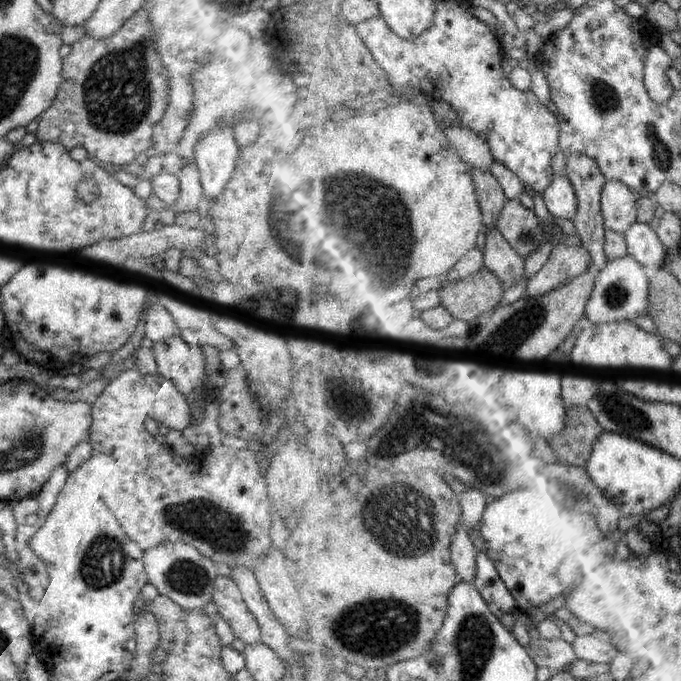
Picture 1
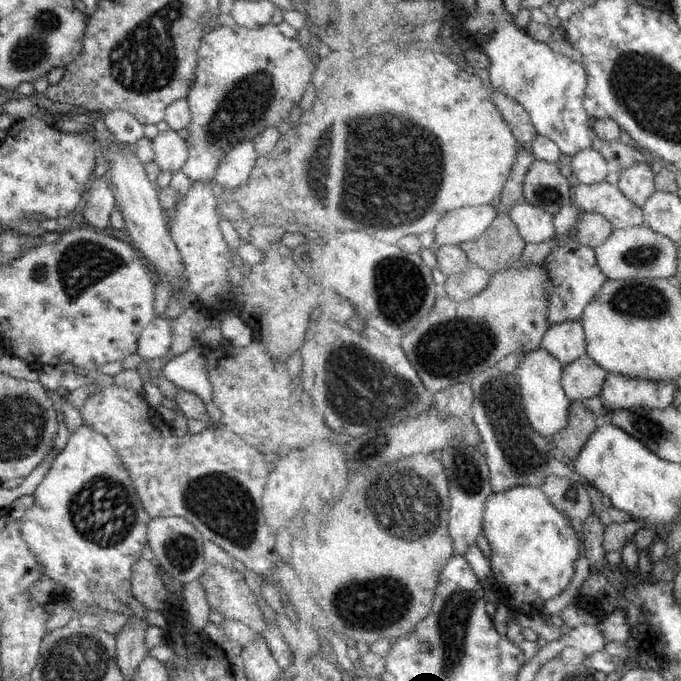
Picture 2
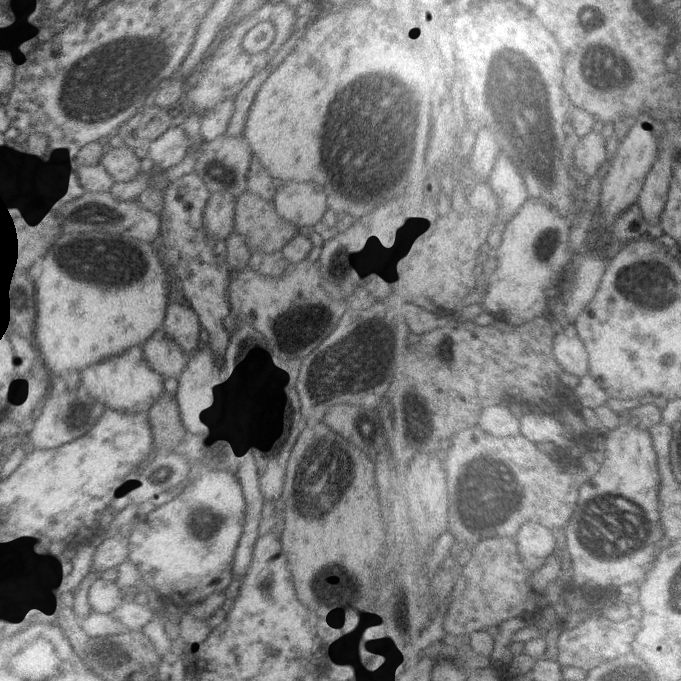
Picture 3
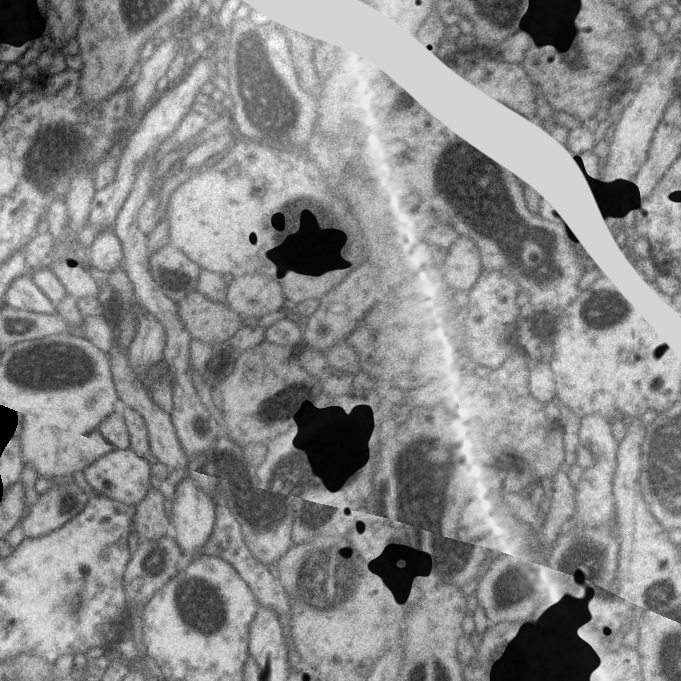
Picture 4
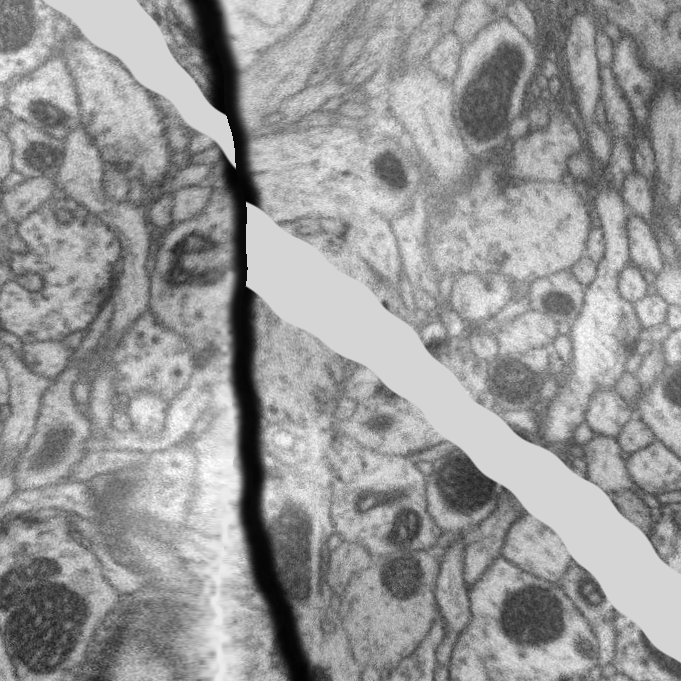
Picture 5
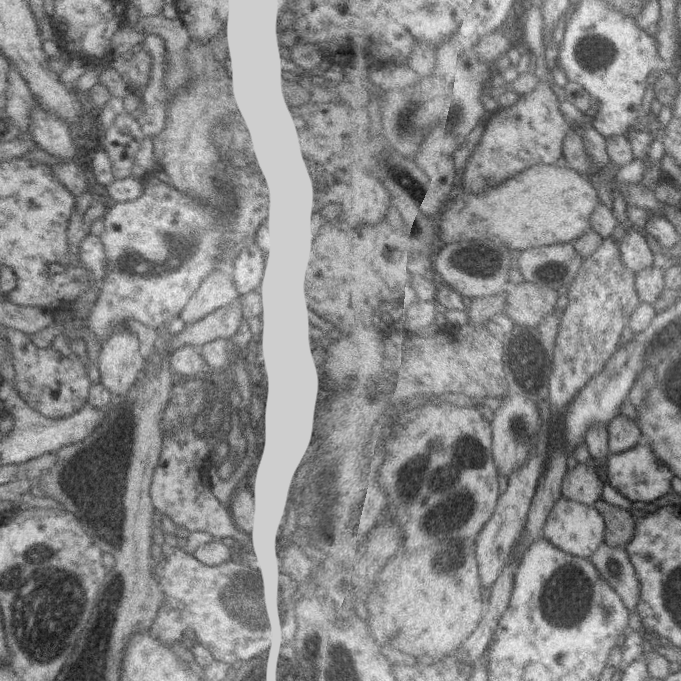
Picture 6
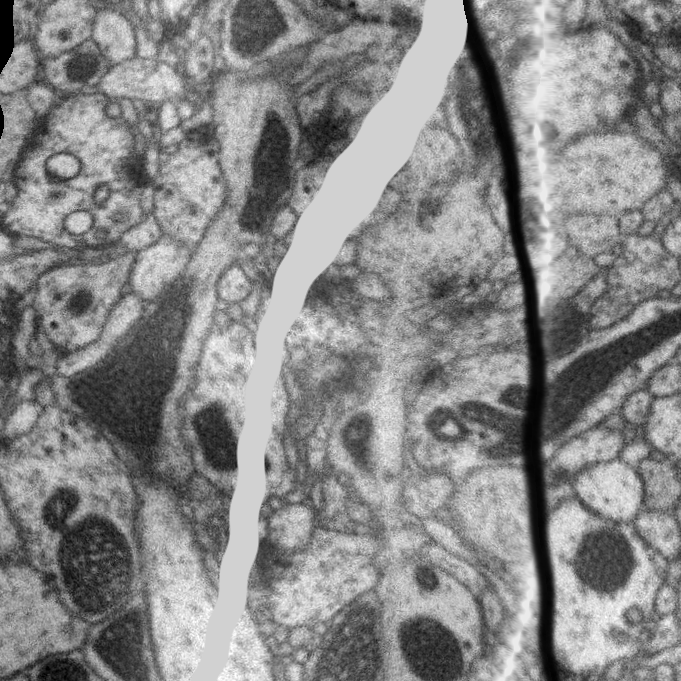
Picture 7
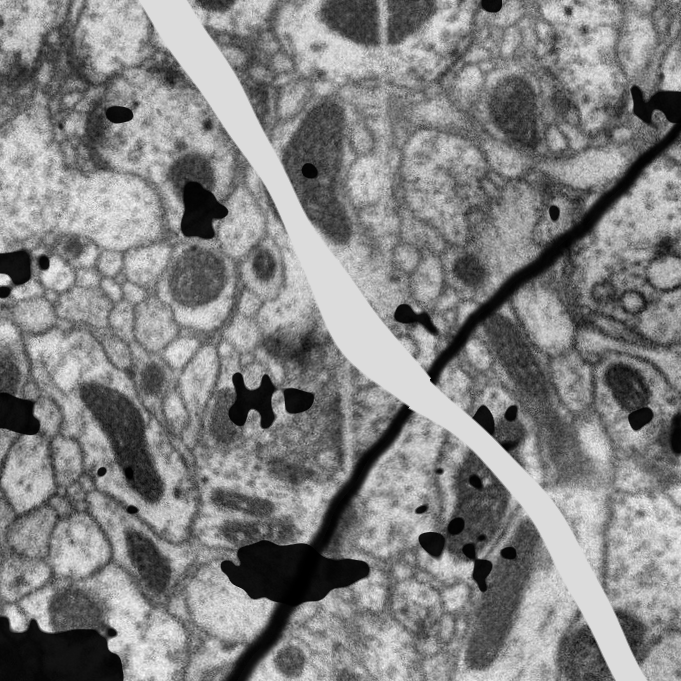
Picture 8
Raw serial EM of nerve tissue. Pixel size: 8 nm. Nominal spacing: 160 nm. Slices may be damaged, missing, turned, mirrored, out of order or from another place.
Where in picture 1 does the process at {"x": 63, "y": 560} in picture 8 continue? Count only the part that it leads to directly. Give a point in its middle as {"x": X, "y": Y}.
{"x": 533, "y": 382}

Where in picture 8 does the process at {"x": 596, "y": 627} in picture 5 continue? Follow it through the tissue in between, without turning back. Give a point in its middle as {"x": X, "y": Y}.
{"x": 17, "y": 576}

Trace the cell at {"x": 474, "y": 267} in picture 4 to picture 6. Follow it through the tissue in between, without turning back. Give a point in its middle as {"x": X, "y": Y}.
{"x": 248, "y": 269}

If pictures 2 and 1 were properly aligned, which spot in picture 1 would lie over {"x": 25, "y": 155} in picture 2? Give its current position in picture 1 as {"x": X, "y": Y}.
{"x": 9, "y": 204}

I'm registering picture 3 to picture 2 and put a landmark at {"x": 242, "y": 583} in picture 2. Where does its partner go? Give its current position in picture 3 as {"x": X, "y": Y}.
{"x": 471, "y": 574}

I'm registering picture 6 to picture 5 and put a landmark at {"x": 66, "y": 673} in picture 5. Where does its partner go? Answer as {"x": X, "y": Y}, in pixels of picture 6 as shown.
{"x": 69, "y": 653}

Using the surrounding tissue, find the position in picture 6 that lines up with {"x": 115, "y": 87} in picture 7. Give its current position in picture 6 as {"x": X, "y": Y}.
{"x": 41, "y": 146}

